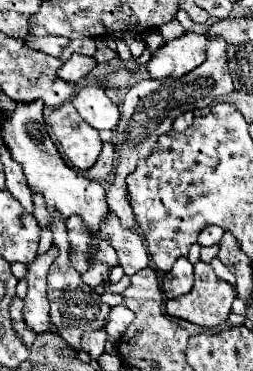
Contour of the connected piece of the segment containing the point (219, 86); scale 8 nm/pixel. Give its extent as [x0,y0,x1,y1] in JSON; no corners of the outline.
[107,37,233,235]

